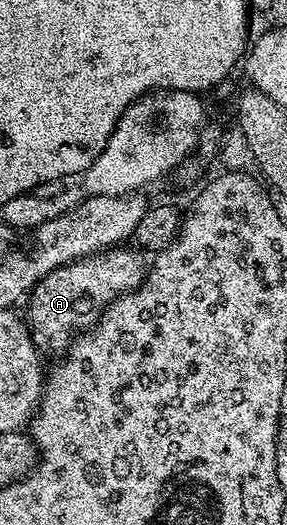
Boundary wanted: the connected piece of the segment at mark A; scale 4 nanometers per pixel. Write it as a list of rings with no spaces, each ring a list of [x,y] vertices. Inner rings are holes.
[[[113,247],[60,265],[43,277],[26,298],[26,326],[37,350],[49,349],[57,354],[67,350],[77,334],[91,329],[100,320],[100,314],[110,302],[137,289],[144,282],[146,272],[146,261],[139,256],[143,257],[135,248]]]

